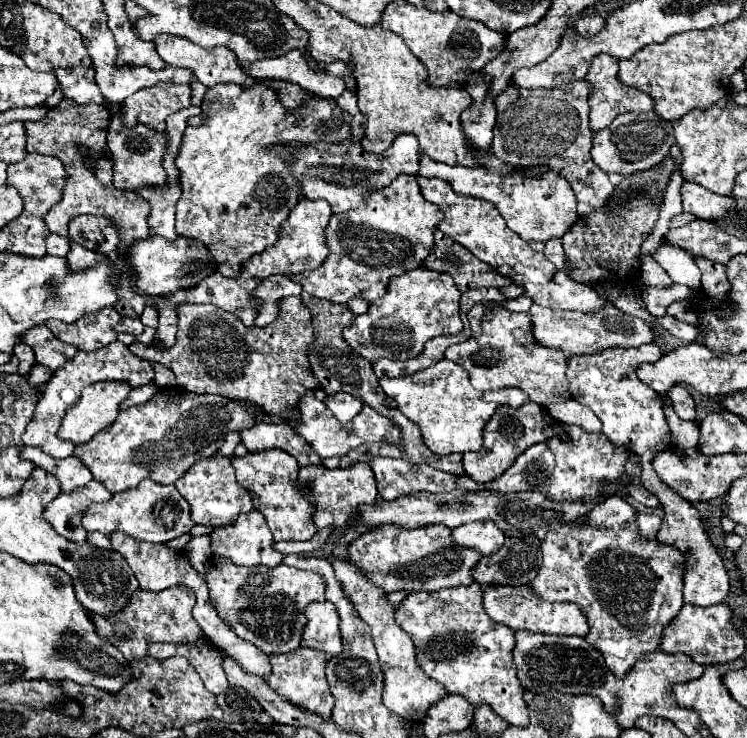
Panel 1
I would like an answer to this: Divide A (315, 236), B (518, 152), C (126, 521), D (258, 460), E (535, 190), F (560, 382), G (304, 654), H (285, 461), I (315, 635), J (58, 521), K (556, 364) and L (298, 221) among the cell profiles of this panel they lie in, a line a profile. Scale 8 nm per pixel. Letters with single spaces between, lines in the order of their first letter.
A L
B
C
D H
E
F K
G
I
J

